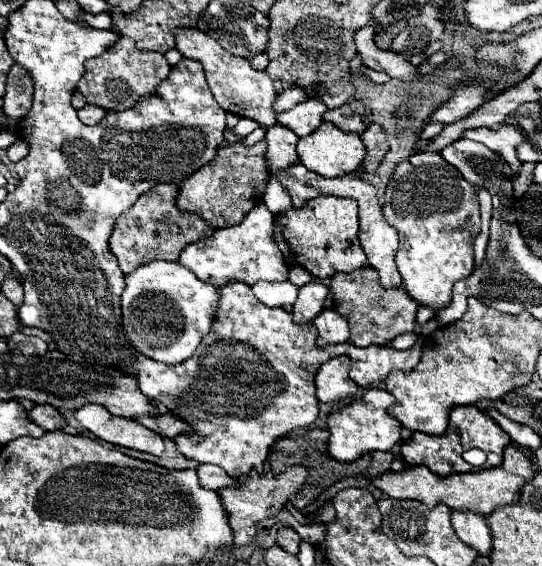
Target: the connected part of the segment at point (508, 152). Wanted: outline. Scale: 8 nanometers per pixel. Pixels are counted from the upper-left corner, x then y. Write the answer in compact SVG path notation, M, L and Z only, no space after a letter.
M507 122L499 124L497 128L469 128L463 132L461 138L469 138L475 142L485 144L487 148L491 148L493 152L499 152L501 156L505 156L507 164L511 166L513 174L519 170L519 160L515 156L515 144L521 144L525 140L523 132L515 126L509 126Z

